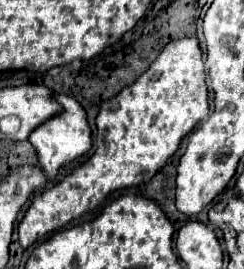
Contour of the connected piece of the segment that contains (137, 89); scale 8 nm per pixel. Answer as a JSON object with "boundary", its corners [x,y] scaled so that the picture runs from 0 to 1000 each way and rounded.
{"boundary":[[[807,141],[709,149],[594,275],[504,327],[471,364],[414,387],[389,565],[225,699],[143,729],[78,833],[86,914],[119,922],[193,870],[414,773],[463,714],[611,677],[725,565],[742,520],[848,431],[857,387],[816,156]]]}

